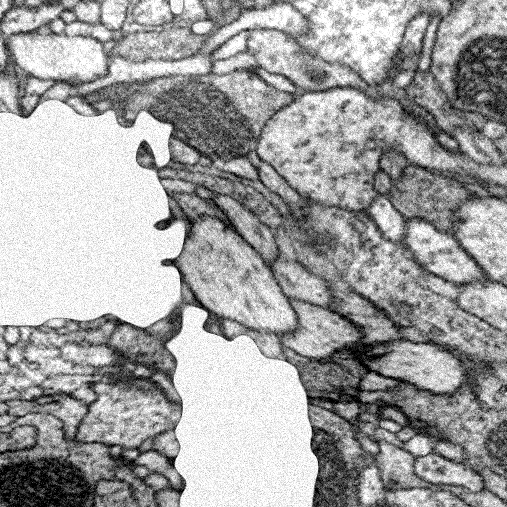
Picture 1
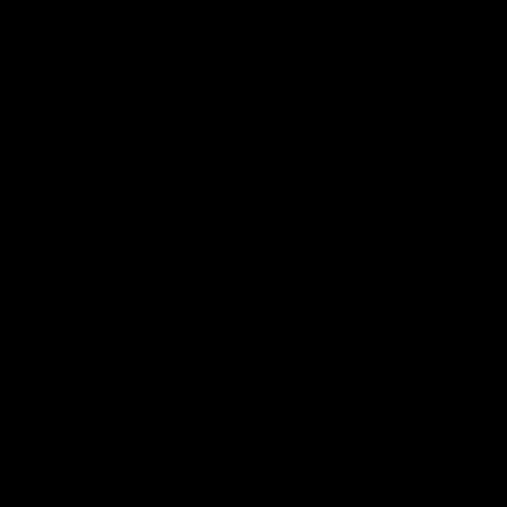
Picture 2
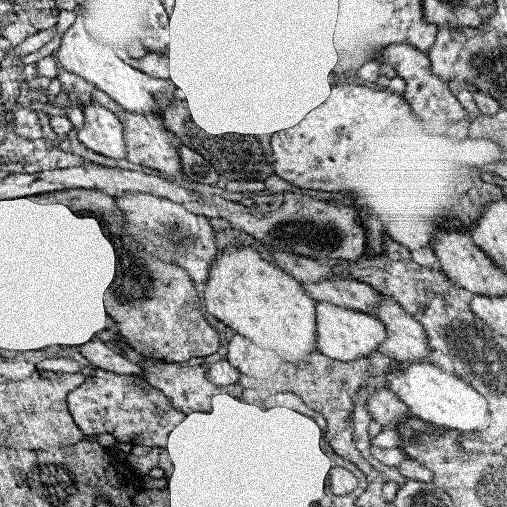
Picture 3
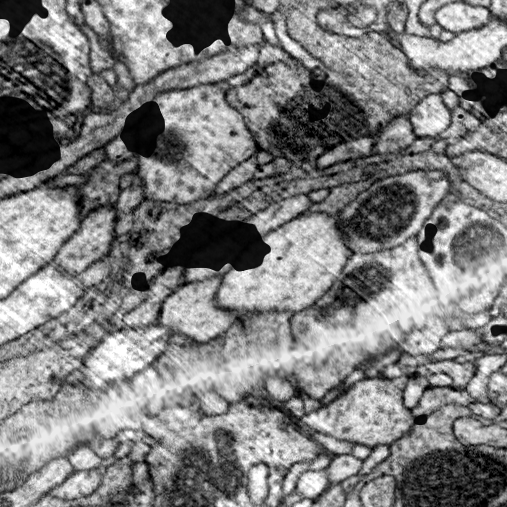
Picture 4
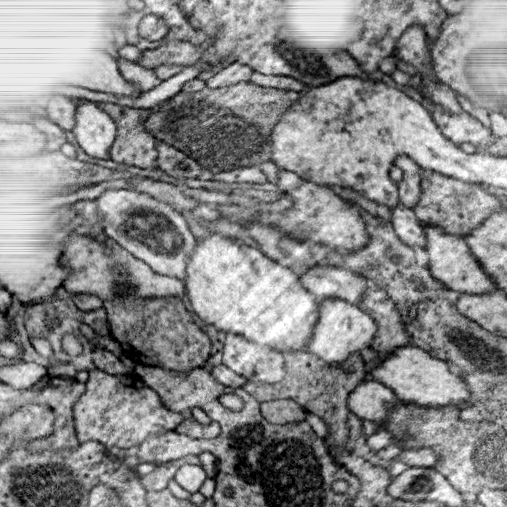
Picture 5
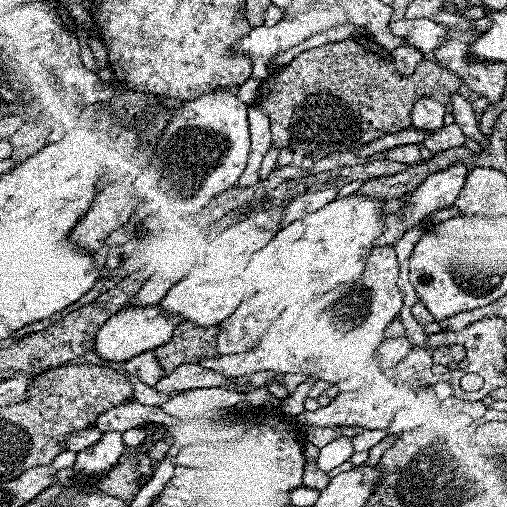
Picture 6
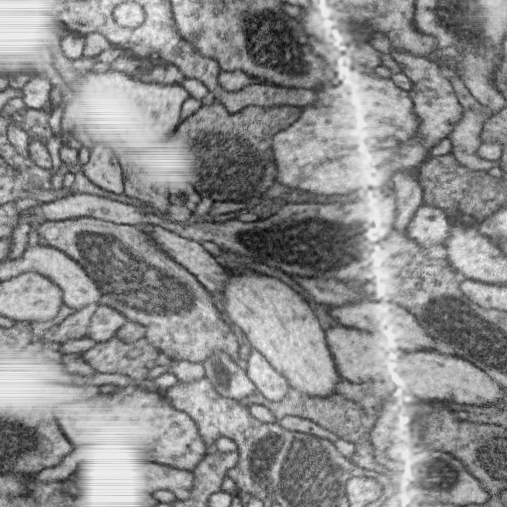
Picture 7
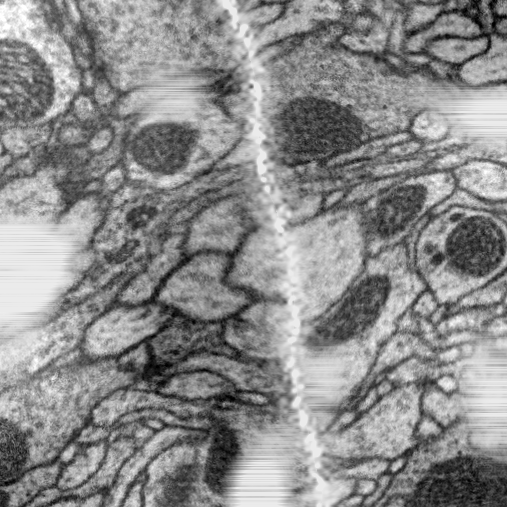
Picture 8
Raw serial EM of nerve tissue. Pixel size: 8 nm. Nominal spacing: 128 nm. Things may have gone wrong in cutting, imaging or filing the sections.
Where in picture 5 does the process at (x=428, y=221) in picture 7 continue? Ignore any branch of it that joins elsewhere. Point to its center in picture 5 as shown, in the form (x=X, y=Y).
(x=404, y=221)

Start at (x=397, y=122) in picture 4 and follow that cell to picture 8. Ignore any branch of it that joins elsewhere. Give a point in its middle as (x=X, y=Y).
(x=406, y=149)

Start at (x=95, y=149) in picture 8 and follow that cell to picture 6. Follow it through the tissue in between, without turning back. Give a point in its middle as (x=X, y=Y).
(x=125, y=143)

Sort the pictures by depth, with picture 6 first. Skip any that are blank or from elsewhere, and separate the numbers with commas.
6, 8, 4, 1, 5, 3, 7

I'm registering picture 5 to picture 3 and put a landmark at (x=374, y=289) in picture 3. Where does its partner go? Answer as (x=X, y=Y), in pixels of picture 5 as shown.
(x=380, y=289)

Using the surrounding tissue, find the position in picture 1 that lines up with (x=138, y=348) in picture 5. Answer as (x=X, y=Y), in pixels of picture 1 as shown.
(x=148, y=349)

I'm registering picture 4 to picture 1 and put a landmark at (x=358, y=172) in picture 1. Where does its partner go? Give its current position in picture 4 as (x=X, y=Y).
(x=151, y=168)

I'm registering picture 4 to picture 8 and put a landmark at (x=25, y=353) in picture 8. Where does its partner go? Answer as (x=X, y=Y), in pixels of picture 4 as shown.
(x=46, y=362)

